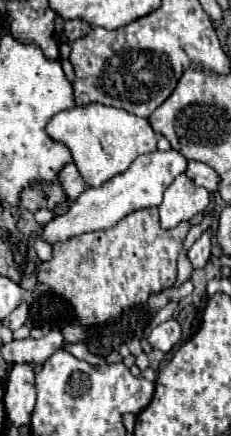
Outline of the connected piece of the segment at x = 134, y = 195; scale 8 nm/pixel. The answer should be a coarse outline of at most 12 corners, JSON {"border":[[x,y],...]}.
{"border":[[142,154],[126,172],[88,186],[36,238],[48,244],[112,228],[158,206],[188,160]]}

